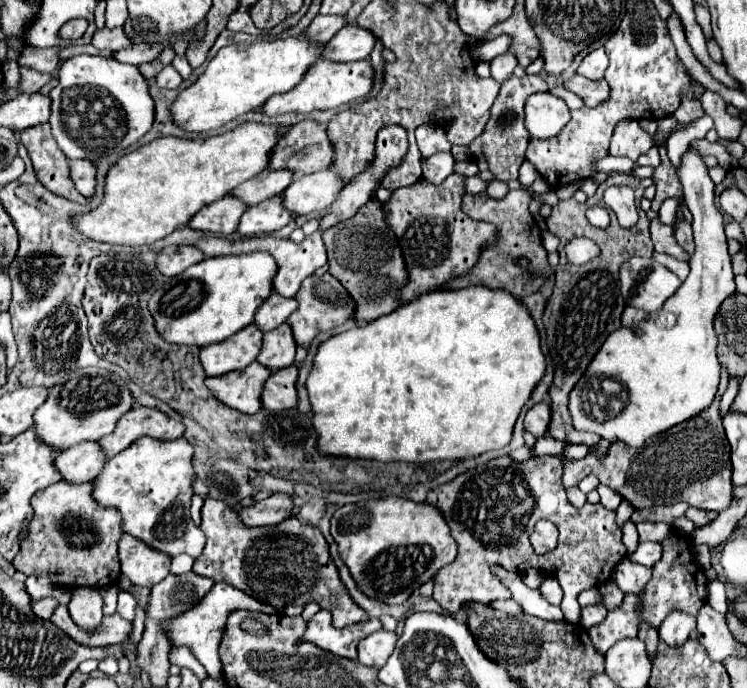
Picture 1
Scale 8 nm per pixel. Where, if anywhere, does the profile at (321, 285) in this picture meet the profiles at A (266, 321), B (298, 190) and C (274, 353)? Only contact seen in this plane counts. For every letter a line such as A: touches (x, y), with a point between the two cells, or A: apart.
A: touches (293, 310)
B: apart
C: touches (292, 333)

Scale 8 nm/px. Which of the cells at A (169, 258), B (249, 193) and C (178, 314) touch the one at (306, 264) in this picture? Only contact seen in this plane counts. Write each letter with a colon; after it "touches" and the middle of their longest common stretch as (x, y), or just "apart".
A: touches (200, 250)
B: apart
C: touches (252, 252)

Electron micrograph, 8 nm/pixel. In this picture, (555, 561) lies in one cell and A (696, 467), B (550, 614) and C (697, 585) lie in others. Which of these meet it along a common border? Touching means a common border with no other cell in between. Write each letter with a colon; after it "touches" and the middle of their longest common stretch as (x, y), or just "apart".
A: touches (541, 456)
B: touches (502, 581)
C: touches (598, 622)

